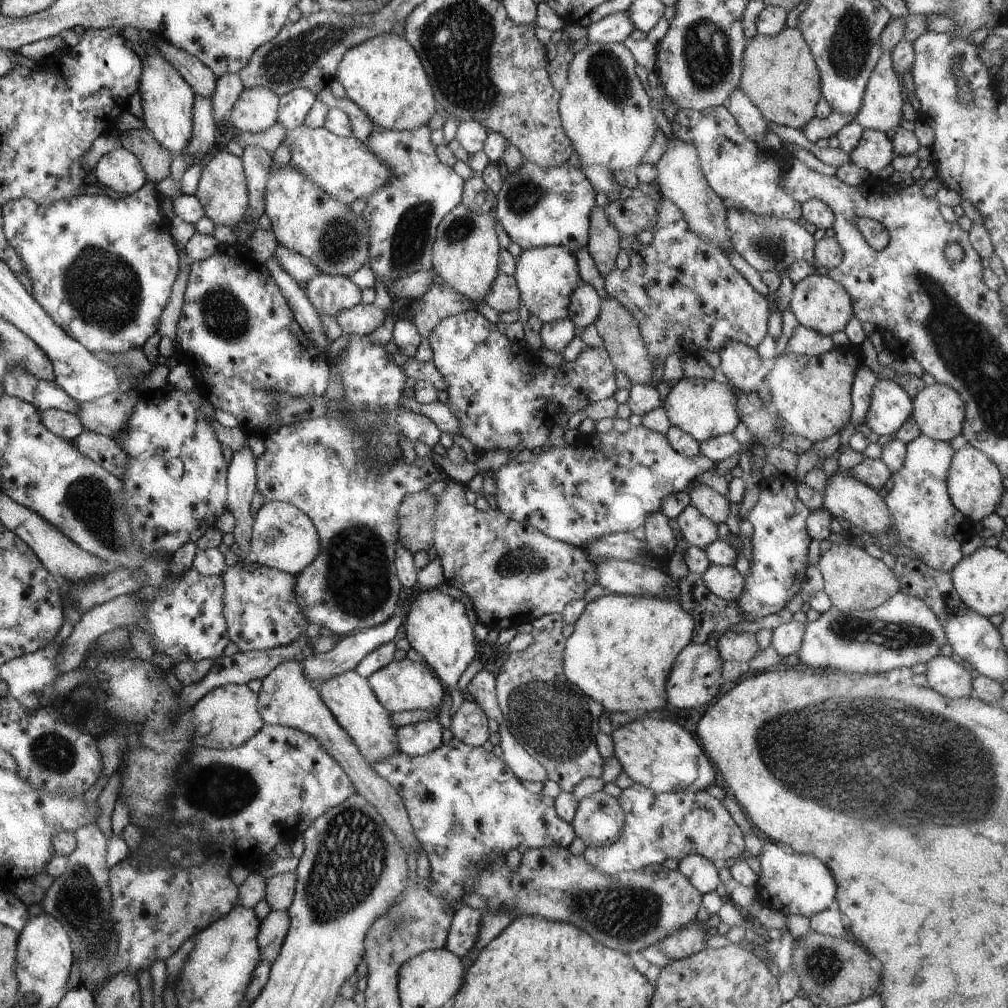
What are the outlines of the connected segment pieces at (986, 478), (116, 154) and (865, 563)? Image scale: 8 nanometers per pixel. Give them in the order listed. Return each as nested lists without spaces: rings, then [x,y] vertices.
[[[968,444],[956,450],[952,458],[950,472],[946,478],[950,501],[956,510],[973,523],[982,521],[986,516],[996,513],[1002,494],[1006,491],[1004,478],[1001,470],[998,470],[997,465],[984,452],[979,452]]]
[[[121,146],[100,158],[92,172],[92,180],[126,195],[141,191],[148,183],[140,158]]]
[[[842,543],[832,545],[830,550],[821,554],[818,570],[824,577],[824,591],[828,594],[833,607],[840,612],[872,610],[882,606],[900,591],[900,582],[896,580],[892,570],[881,559],[872,557],[862,547]]]

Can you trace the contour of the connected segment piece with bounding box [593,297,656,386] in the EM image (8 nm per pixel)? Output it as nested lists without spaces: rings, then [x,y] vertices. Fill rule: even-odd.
[[[607,297],[602,300],[601,310],[598,318],[593,323],[597,332],[604,341],[603,348],[608,352],[610,360],[614,364],[615,370],[623,372],[634,384],[644,384],[652,386],[655,364],[648,354],[648,348],[642,340],[638,322],[634,316],[624,308],[624,304],[614,298]]]

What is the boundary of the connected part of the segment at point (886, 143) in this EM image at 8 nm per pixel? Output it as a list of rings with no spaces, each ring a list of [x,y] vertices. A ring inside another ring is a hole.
[[[865,130],[860,142],[850,154],[850,161],[858,168],[864,168],[871,175],[878,175],[879,171],[893,162],[894,150],[889,134],[880,130]]]

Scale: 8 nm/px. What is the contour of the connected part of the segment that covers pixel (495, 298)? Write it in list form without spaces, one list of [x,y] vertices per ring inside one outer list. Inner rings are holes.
[[[500,273],[483,302],[498,311],[498,314],[519,310],[520,294],[513,276]]]

